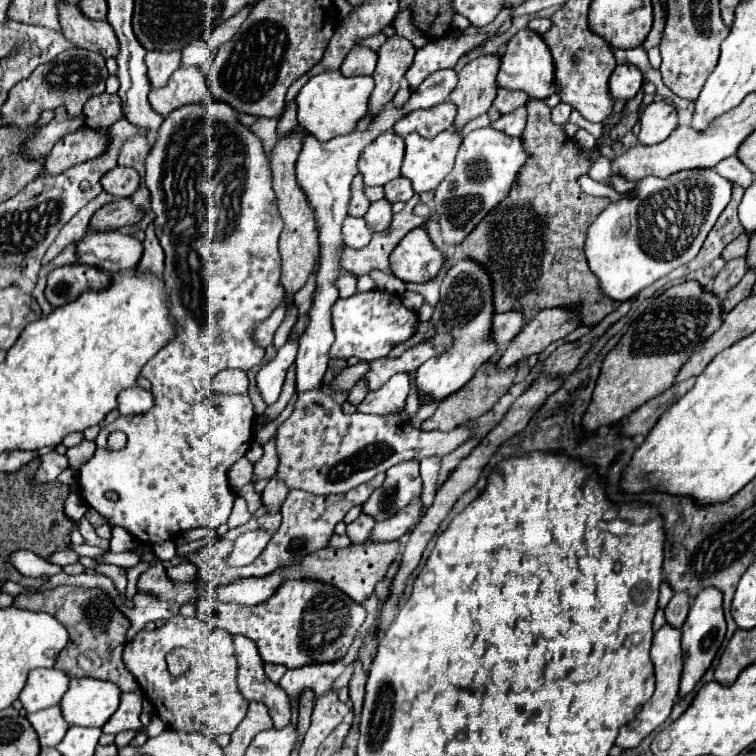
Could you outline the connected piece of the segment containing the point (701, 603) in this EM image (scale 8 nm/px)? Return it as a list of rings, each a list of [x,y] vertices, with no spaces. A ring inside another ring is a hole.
[[[703,589],[691,609],[689,609],[689,617],[683,623],[683,639],[681,639],[681,647],[683,647],[683,677],[681,677],[681,689],[679,695],[687,695],[695,683],[703,677],[703,673],[709,669],[711,661],[715,659],[721,643],[725,639],[725,617],[723,617],[723,593],[719,593],[719,589]]]

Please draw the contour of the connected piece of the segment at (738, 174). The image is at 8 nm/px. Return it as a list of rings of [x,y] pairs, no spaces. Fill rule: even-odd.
[[[727,157],[727,159],[719,161],[719,165],[715,165],[715,171],[719,171],[725,179],[729,179],[741,187],[749,187],[753,181],[753,173],[737,157]]]

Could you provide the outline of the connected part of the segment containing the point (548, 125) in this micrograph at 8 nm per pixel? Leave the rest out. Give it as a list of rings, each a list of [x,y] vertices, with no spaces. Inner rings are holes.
[[[527,101],[527,127],[521,141],[531,153],[531,161],[519,171],[517,187],[513,187],[509,197],[471,231],[471,235],[461,243],[461,249],[467,257],[473,257],[475,261],[491,269],[491,277],[495,283],[495,313],[511,309],[523,311],[529,321],[537,311],[547,307],[581,307],[581,323],[597,325],[619,307],[619,301],[611,301],[609,297],[603,297],[603,293],[599,293],[595,275],[591,273],[591,269],[587,269],[583,243],[589,225],[607,207],[609,197],[591,197],[579,189],[577,177],[581,173],[587,173],[587,161],[577,155],[573,143],[563,133],[563,127],[551,121],[551,109],[545,101]]]

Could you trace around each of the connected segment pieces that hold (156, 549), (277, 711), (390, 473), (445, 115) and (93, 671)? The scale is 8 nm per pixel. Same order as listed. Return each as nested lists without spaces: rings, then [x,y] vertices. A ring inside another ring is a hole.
[[[163,541],[159,545],[153,545],[153,553],[161,559],[161,561],[169,561],[175,557],[175,545],[173,541]]]
[[[233,635],[237,655],[237,685],[247,701],[263,701],[271,713],[275,729],[289,725],[289,697],[263,671],[263,661],[249,637]]]
[[[401,461],[399,465],[387,469],[383,489],[375,489],[375,493],[363,503],[363,513],[375,517],[377,521],[387,519],[409,505],[409,501],[417,499],[421,489],[419,461]]]
[[[445,101],[445,103],[435,105],[431,109],[419,109],[419,111],[413,111],[409,115],[405,115],[403,119],[399,119],[393,125],[393,131],[401,137],[405,137],[407,133],[417,131],[423,137],[431,139],[437,133],[441,133],[441,131],[445,131],[453,125],[455,113],[457,113],[455,105],[451,101]]]
[[[57,587],[51,591],[23,593],[15,597],[15,607],[27,611],[45,611],[61,621],[69,631],[69,643],[59,653],[55,669],[65,671],[69,677],[91,677],[115,683],[121,691],[139,691],[139,683],[125,669],[121,653],[125,645],[125,633],[129,621],[121,611],[115,609],[111,599],[99,589],[81,589],[81,587]]]

